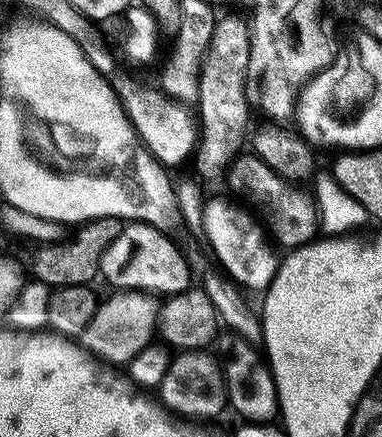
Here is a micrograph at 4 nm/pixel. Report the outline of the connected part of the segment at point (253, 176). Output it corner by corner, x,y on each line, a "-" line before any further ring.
242,156
234,160
229,167
228,184
240,195
247,196
262,211
260,216
269,235
275,241
278,239
283,244
283,249
300,248
304,244
311,243
319,235
318,206
312,199
311,193
301,192
303,189
297,183
282,179
264,161
254,156
249,158

